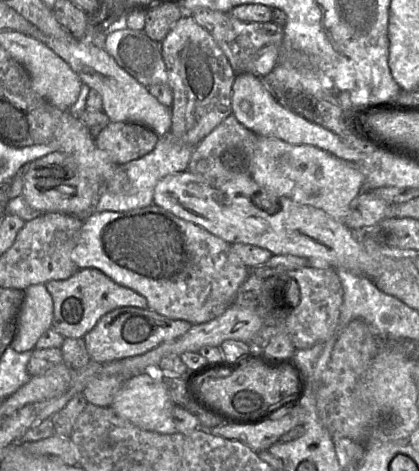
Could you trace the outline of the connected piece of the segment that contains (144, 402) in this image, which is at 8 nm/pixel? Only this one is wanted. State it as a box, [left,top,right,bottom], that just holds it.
[111,372,176,434]

